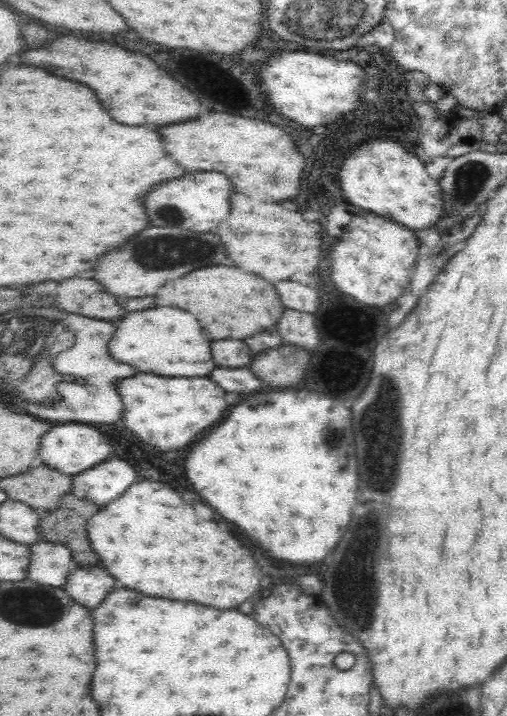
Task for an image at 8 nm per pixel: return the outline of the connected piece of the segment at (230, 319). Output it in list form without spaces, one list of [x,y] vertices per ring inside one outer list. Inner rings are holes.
[[[208,266],[202,270],[192,270],[178,280],[166,282],[152,298],[154,306],[174,306],[196,316],[208,340],[246,338],[262,328],[275,326],[282,314],[282,304],[274,288],[264,290],[262,280],[232,266]]]

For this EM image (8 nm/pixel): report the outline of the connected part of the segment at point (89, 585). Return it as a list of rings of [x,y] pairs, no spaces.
[[[77,568],[67,574],[62,588],[80,606],[94,608],[112,590],[114,578],[102,568]]]

